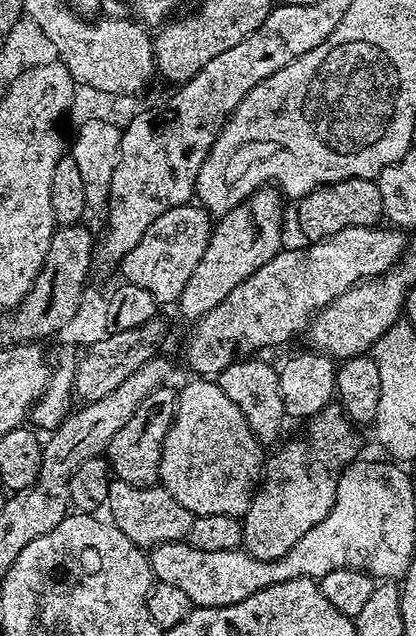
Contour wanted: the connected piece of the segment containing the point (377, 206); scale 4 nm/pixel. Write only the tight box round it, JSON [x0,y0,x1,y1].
[296,177,385,242]

